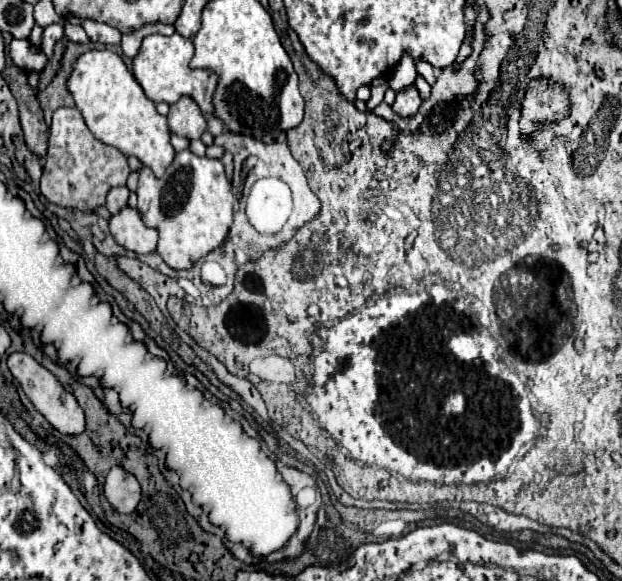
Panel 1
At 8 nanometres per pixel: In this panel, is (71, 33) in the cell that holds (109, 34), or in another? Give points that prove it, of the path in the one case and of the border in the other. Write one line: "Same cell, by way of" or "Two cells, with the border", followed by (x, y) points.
Two cells, with the border (65, 19), (69, 20), (71, 23), (81, 25), (81, 27), (83, 27), (83, 29), (87, 32), (90, 41)

